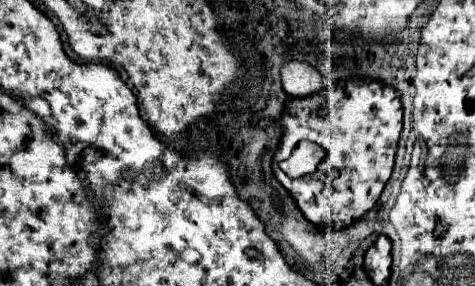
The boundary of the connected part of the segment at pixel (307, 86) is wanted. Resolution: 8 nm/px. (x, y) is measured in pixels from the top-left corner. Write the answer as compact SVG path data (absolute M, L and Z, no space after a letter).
M301 62L283 64L281 84L283 84L283 90L293 98L305 98L329 86L329 82L319 74L319 70Z

